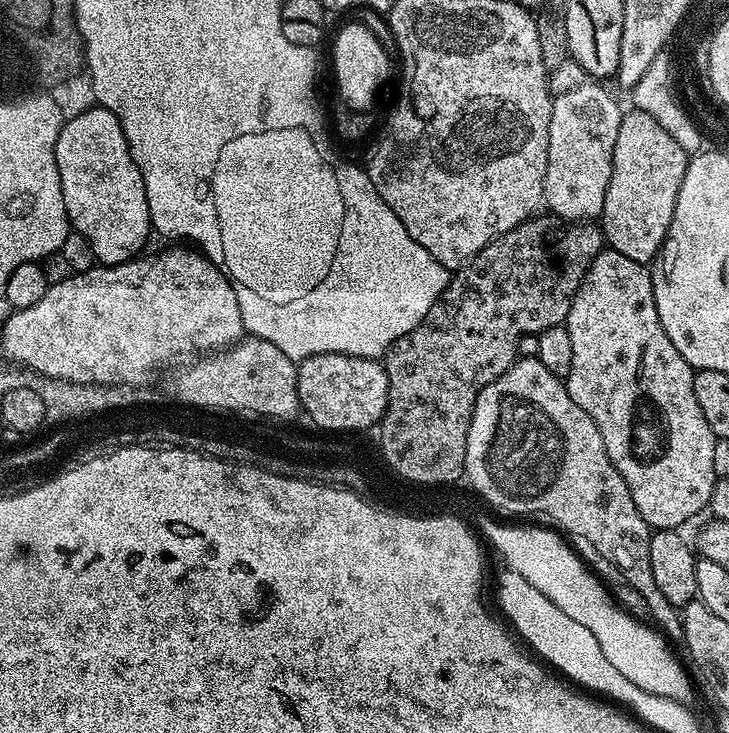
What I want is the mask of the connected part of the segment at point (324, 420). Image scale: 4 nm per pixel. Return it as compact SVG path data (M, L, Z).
M314 354L299 361L296 385L300 407L328 434L353 434L369 430L384 419L388 405L388 375L383 363L371 356Z

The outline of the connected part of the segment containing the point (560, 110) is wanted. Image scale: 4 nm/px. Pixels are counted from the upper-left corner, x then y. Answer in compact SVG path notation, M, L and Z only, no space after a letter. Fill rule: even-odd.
M589 82L578 86L578 90L569 90L567 94L558 94L552 97L552 113L550 114L550 142L548 143L548 157L546 158L546 178L544 179L543 203L548 204L547 211L553 216L569 222L592 222L599 217L602 210L602 202L606 202L606 186L610 186L610 174L614 162L614 142L618 142L618 126L622 126L624 112L620 104L603 88L603 83Z

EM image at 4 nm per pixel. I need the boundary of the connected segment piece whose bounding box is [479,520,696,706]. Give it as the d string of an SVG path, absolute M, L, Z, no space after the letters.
M484 520L479 531L482 536L484 531L483 539L488 539L496 547L497 554L508 563L505 565L511 571L522 574L522 578L526 578L530 586L542 590L542 594L546 594L546 598L550 598L562 614L574 618L574 622L581 623L590 631L598 646L602 647L602 654L634 686L688 706L693 705L696 690L672 652L669 641L651 625L642 624L622 610L559 531L536 524L499 524L496 520Z

